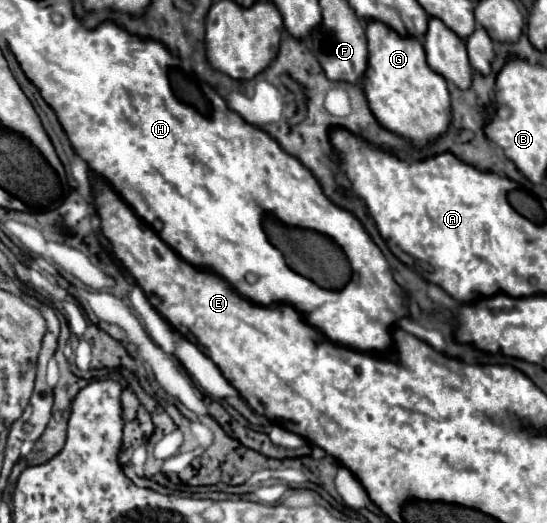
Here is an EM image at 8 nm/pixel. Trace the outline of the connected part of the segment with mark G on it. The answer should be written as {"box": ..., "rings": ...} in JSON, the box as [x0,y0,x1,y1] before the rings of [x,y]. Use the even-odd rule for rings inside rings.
{"box":[362,21,450,147],"rings":[[[368,21],[366,37],[368,37],[370,57],[368,57],[368,69],[362,77],[362,85],[364,85],[364,93],[366,93],[366,99],[368,99],[368,105],[374,117],[382,123],[382,127],[402,137],[408,137],[418,147],[436,139],[440,133],[446,131],[450,123],[450,95],[448,95],[446,79],[438,75],[436,71],[432,71],[430,65],[426,63],[422,43],[414,37],[398,35],[392,27],[388,27],[382,21]]]}

